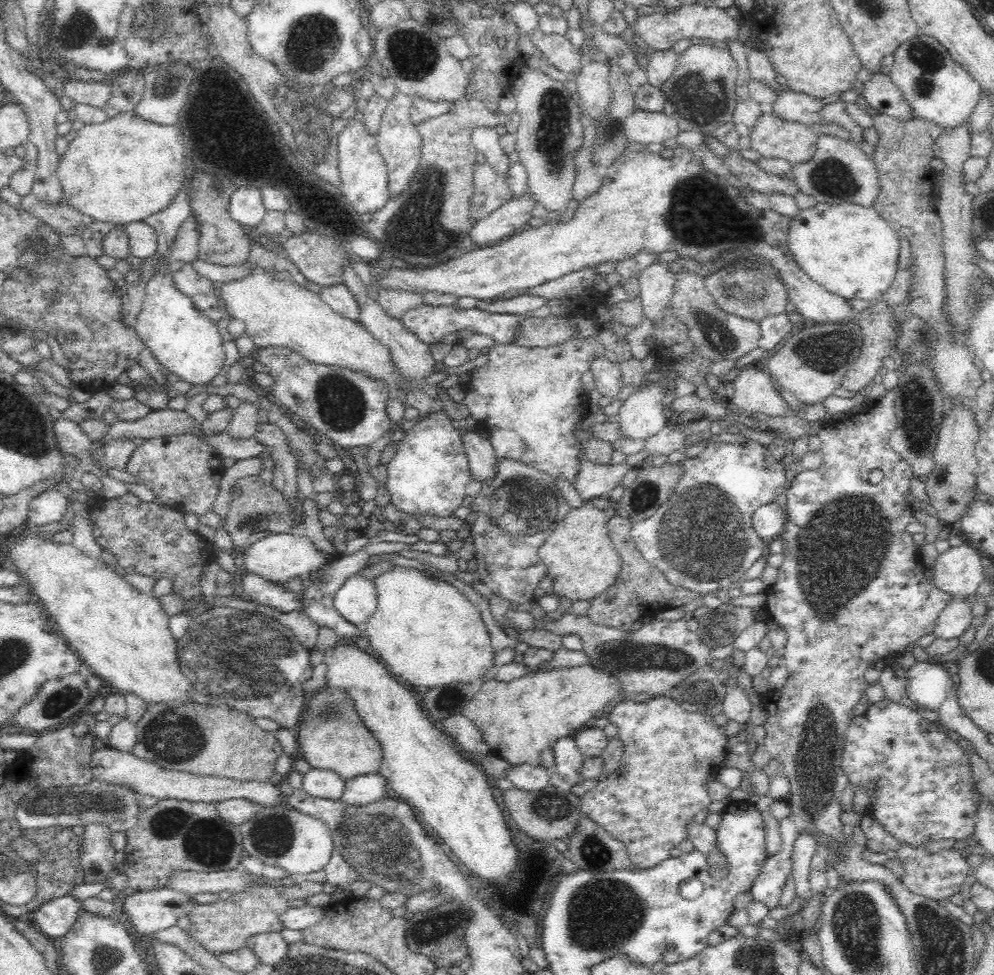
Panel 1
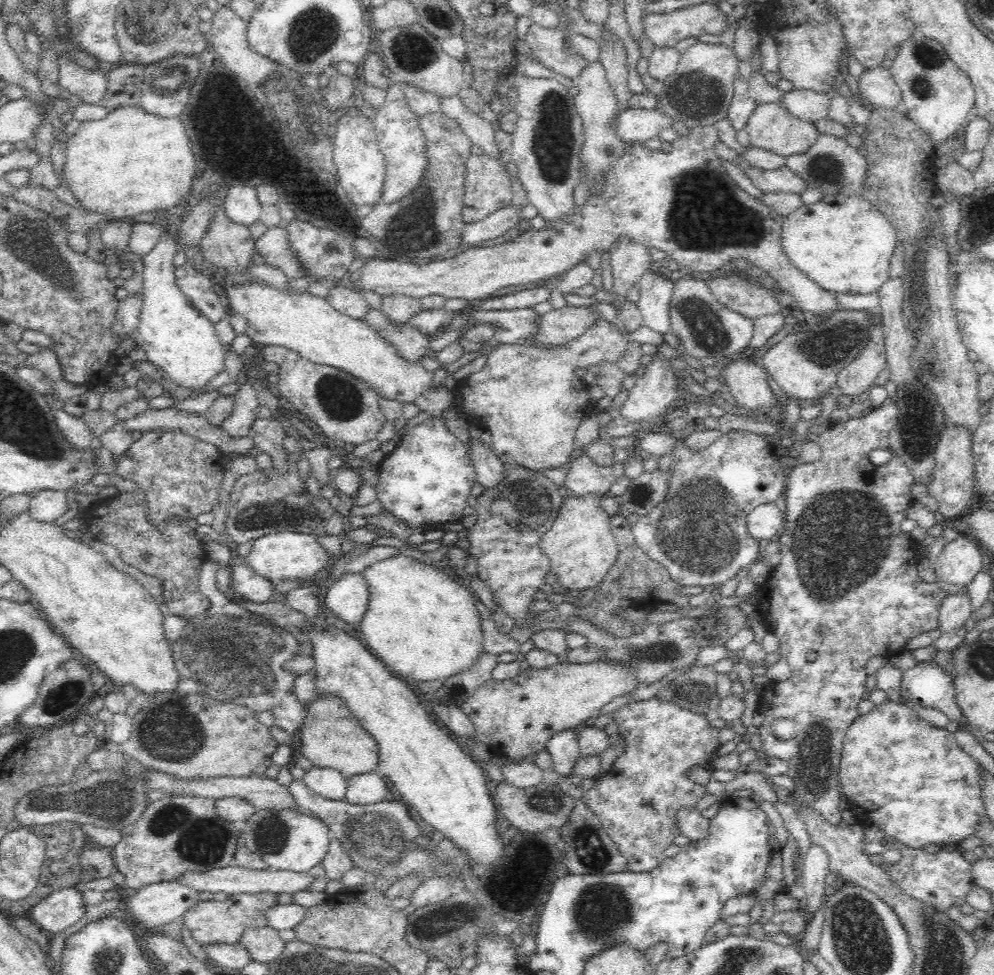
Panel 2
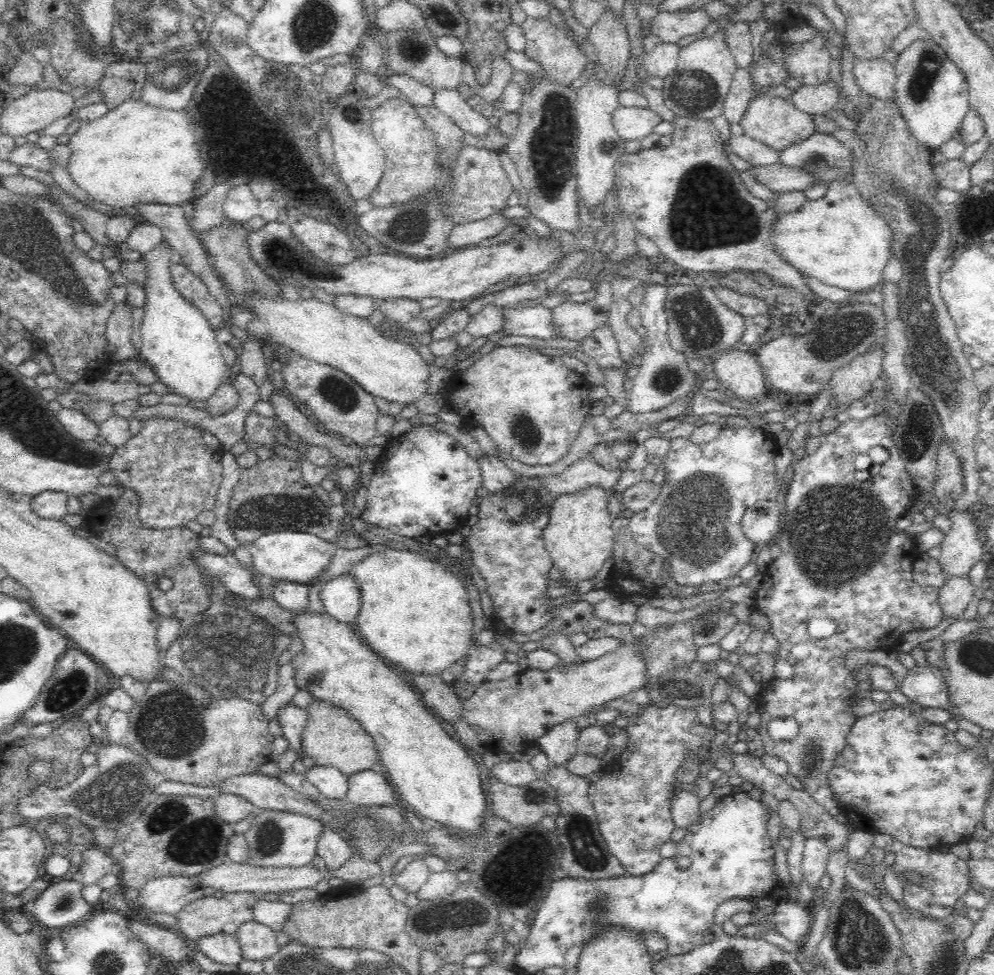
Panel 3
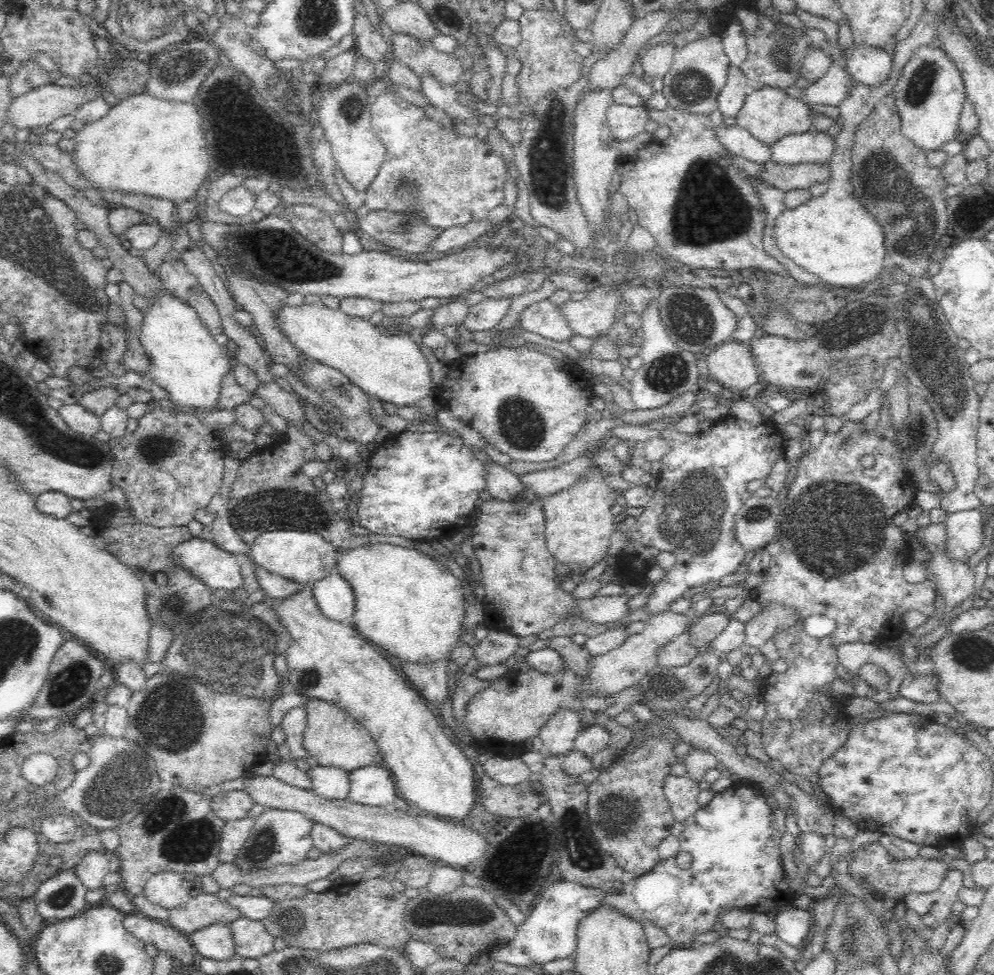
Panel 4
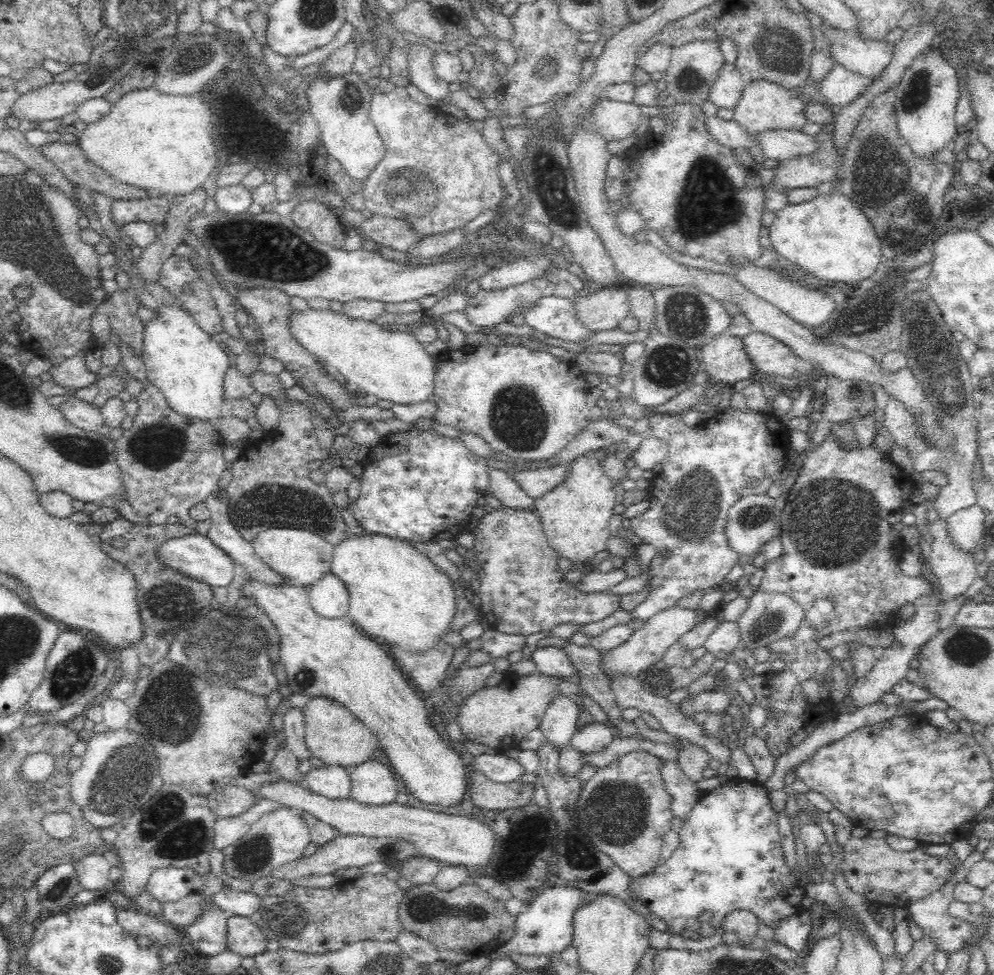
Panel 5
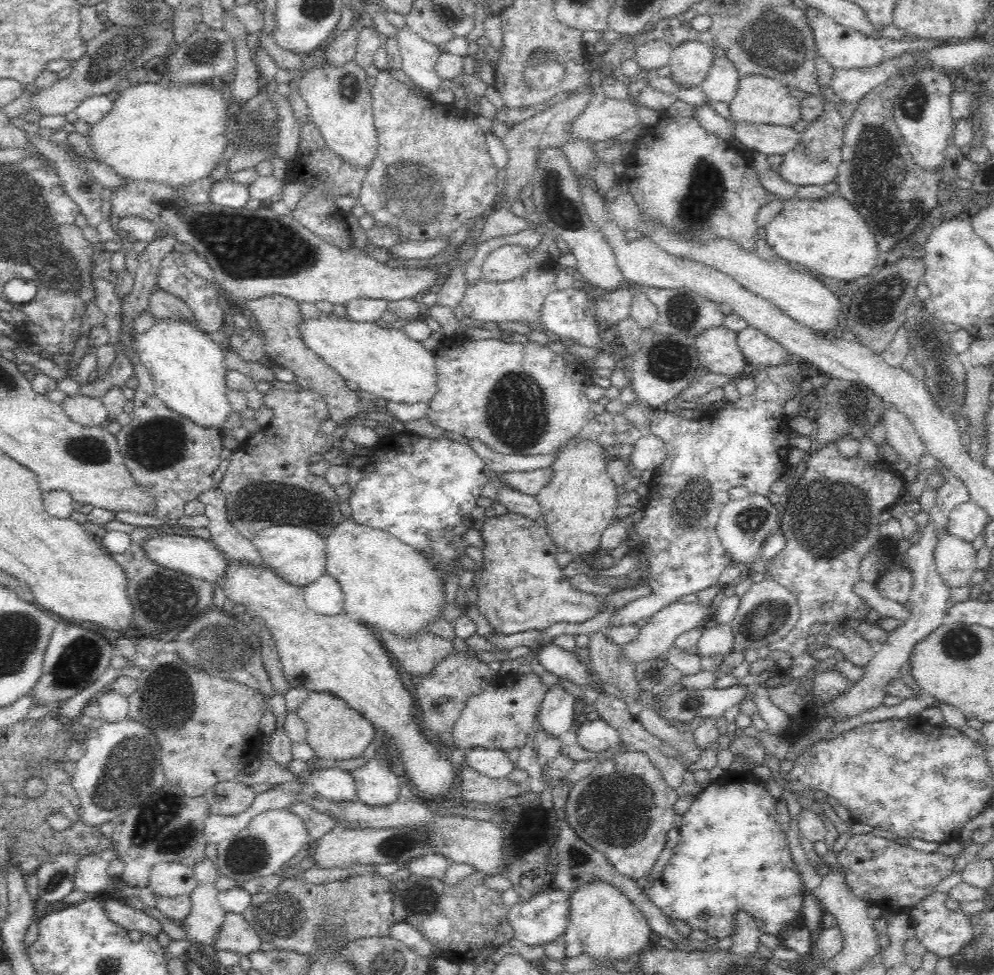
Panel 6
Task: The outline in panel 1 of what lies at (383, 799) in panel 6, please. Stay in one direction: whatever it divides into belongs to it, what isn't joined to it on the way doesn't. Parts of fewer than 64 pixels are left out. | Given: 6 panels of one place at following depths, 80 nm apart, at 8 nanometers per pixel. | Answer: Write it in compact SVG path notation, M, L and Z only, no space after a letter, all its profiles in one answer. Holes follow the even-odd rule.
M378 772L355 776L345 782L341 799L350 806L366 806L386 796L386 779Z

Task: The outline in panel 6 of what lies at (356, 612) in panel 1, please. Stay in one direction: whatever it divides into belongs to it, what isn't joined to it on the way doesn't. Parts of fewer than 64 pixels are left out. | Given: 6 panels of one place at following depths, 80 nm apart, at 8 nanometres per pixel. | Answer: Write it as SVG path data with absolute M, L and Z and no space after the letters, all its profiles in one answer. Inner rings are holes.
M328 573L319 576L303 589L305 590L304 601L308 609L314 613L324 616L345 613L344 594L341 586Z

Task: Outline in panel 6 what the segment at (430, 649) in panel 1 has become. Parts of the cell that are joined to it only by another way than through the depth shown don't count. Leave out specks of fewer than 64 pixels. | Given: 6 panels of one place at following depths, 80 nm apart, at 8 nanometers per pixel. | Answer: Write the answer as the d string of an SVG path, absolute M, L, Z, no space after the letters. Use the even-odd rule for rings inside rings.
M346 518L332 526L332 532L323 538L326 545L325 572L333 576L341 586L344 594L345 613L353 619L366 621L370 627L388 629L392 633L409 637L427 628L427 622L433 621L444 614L445 592L439 584L438 575L433 566L408 544L401 542L386 530L371 528L366 524L359 524L353 518Z

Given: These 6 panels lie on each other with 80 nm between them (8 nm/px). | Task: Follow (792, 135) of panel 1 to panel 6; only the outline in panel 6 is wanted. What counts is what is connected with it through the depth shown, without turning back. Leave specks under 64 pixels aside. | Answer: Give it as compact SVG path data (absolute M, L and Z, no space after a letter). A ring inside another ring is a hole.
M748 73L739 78L735 95L727 102L732 117L737 122L749 124L793 127L800 123L799 100L790 95L791 89L774 77Z

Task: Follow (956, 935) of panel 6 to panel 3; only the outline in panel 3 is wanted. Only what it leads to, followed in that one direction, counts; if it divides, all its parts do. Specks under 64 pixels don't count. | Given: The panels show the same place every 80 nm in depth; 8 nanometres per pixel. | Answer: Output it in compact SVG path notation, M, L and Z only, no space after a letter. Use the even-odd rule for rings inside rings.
M874 833L871 846L886 852L892 852L896 856L894 863L890 867L890 870L895 874L904 869L914 869L928 875L928 879L932 879L932 882L926 888L914 886L913 884L904 884L903 901L908 908L914 908L921 916L925 916L927 919L940 921L947 920L951 914L958 911L961 896L971 888L969 867L963 859L954 856L950 851L948 853L938 850L929 851L908 846L898 840L893 840L892 836L886 833Z

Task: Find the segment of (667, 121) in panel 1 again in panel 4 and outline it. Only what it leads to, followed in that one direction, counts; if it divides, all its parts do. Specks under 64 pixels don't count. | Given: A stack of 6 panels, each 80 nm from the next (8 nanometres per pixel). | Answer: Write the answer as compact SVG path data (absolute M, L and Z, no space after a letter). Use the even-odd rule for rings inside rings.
M612 103L607 106L606 127L616 142L631 140L646 132L645 126L650 121L644 106L626 106Z

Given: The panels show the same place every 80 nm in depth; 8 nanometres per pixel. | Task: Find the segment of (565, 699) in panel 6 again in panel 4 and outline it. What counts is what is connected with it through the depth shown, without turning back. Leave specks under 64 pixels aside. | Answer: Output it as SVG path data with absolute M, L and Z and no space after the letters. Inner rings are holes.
M558 707L539 730L542 752L560 758L574 750L574 739L582 729L580 721L574 707Z

